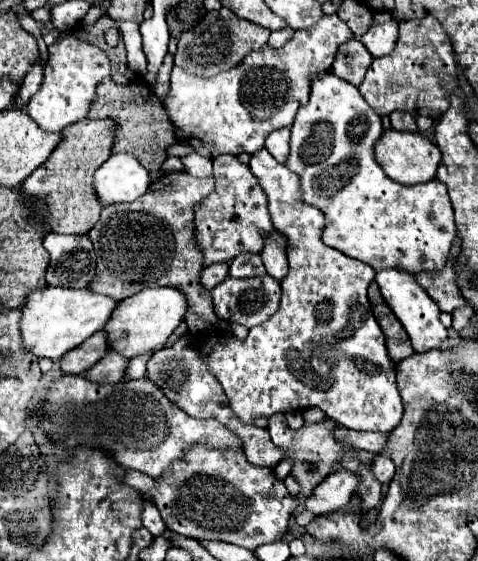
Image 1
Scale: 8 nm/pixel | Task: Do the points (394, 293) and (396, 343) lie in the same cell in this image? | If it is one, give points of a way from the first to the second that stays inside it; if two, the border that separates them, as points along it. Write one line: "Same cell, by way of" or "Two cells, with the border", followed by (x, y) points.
Two cells, with the border (374, 280), (378, 283), (387, 305), (393, 310), (397, 319), (399, 319), (405, 331), (409, 334), (414, 352)

